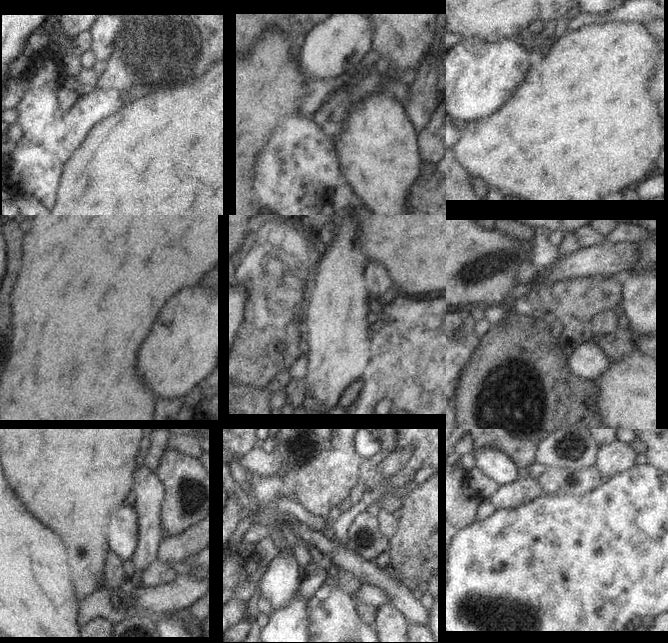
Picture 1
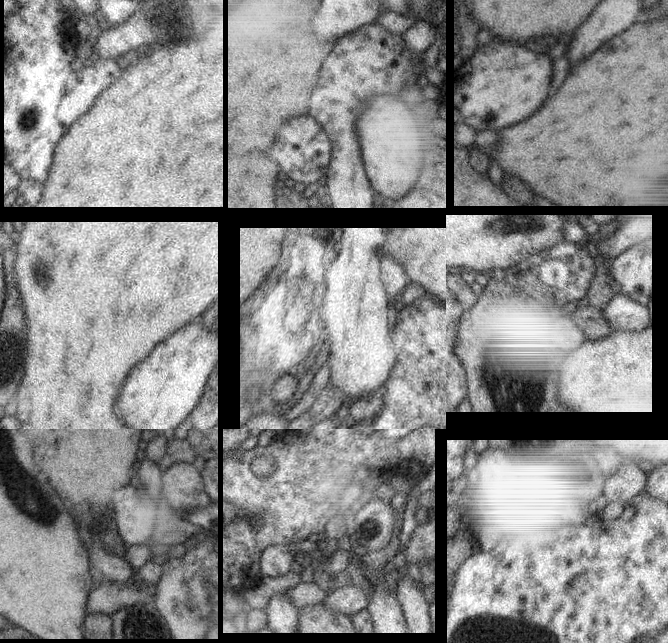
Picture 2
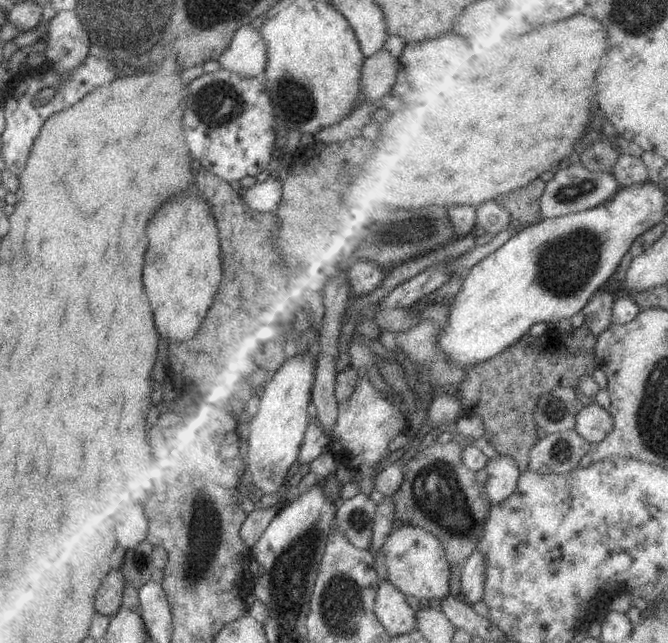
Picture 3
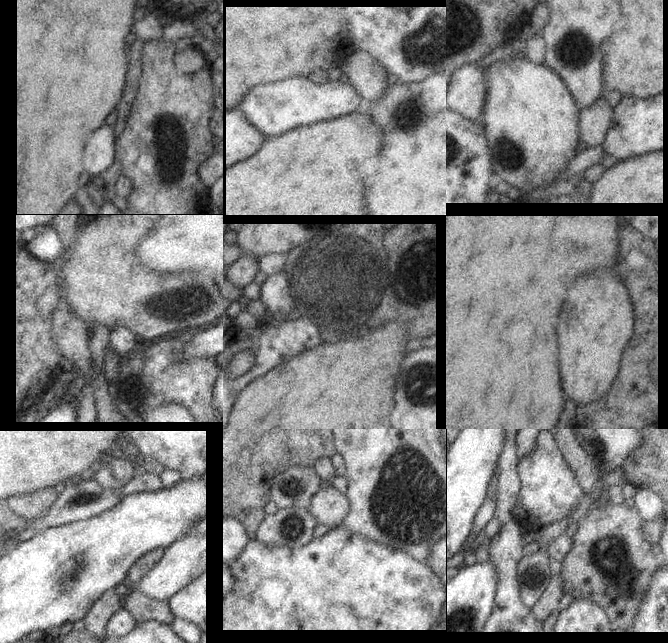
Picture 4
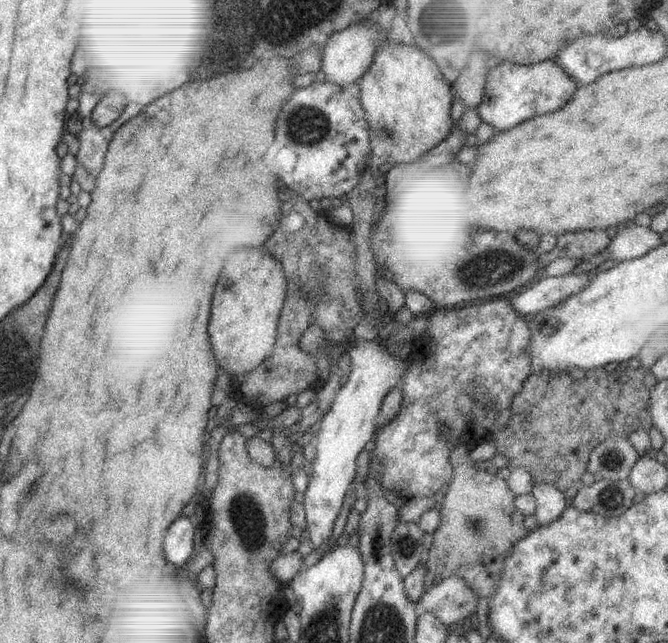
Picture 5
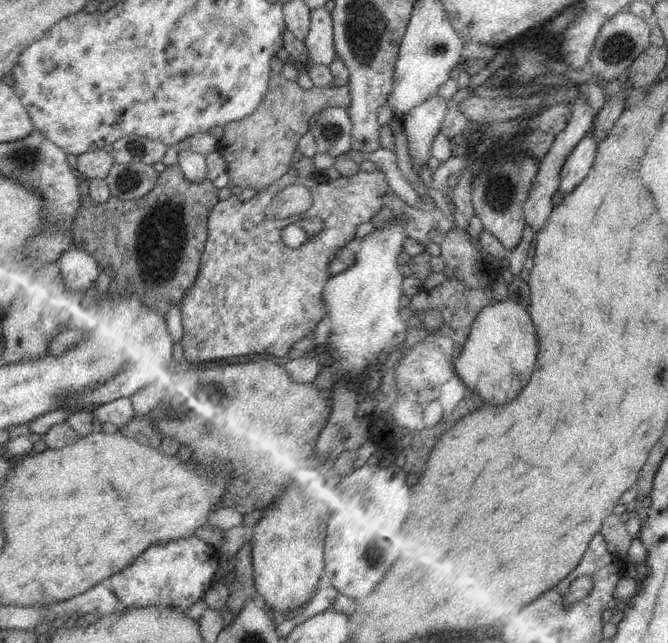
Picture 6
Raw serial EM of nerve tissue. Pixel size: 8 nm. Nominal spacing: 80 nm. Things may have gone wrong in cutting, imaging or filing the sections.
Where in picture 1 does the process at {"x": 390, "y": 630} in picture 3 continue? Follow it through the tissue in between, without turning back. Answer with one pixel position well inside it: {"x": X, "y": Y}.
{"x": 390, "y": 626}

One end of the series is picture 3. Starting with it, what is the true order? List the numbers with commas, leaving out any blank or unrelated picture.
3, 4, 5, 6, 1, 2

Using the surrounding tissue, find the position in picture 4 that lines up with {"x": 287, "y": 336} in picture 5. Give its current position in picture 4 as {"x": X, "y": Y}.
{"x": 631, "y": 373}

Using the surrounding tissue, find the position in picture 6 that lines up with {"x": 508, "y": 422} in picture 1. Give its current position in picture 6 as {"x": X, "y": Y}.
{"x": 162, "y": 228}

